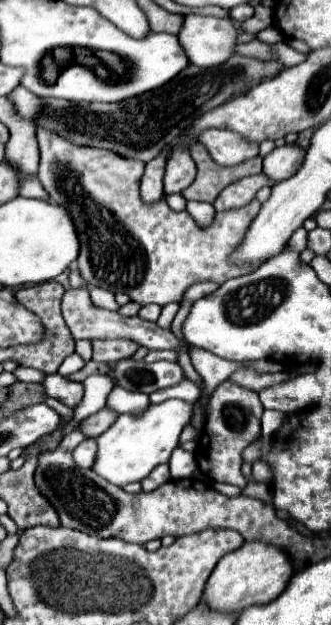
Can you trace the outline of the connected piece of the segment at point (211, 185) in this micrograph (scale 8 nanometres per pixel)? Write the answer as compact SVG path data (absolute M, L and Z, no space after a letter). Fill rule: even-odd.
M195 143L191 147L191 157L197 165L197 177L195 181L185 189L183 197L185 199L195 199L195 201L207 201L213 203L217 199L217 195L231 183L261 173L261 157L255 157L253 161L245 161L241 165L235 167L221 167L217 165L207 147L201 143Z

